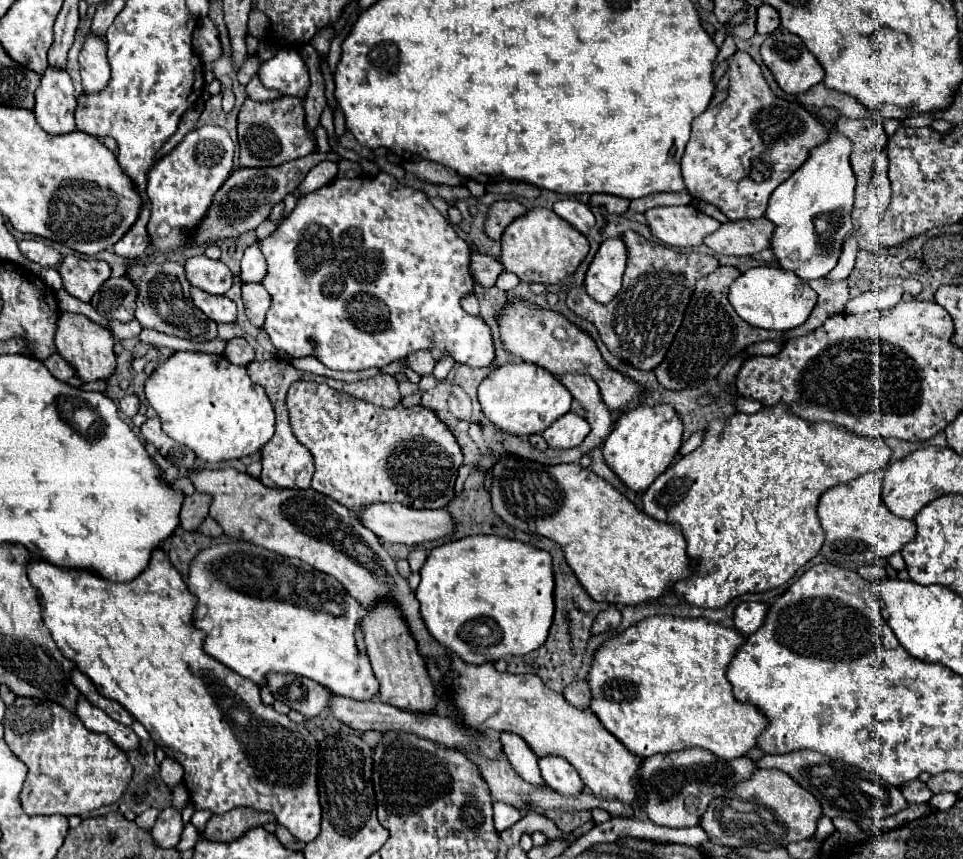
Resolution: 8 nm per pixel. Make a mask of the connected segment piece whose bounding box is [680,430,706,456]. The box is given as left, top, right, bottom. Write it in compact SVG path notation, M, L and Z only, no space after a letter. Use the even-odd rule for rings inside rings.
M700 430L700 432L696 432L696 434L692 434L684 444L682 444L682 448L680 448L680 454L684 456L684 454L690 454L692 450L696 450L702 442L704 442L704 434L706 434L706 430Z

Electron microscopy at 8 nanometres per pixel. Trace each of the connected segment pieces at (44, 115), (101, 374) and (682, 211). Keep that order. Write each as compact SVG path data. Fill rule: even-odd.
M46 68L36 90L34 114L38 124L48 134L70 134L76 130L76 106L78 102L68 72L54 72L54 68Z
M60 312L58 320L56 320L56 334L54 334L54 344L58 354L68 360L78 378L82 378L84 382L92 382L92 380L106 380L110 378L110 374L116 368L116 356L112 352L114 348L114 336L98 326L96 322L92 322L90 318L82 316L82 314L72 314L72 312Z
M658 206L650 208L646 218L658 240L678 248L700 246L708 234L722 226L716 218L696 210L694 206Z

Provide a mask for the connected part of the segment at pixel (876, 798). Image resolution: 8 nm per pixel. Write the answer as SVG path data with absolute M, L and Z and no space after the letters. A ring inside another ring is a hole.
M796 750L796 752L780 754L780 756L768 754L758 760L758 768L776 768L790 774L794 780L798 780L802 788L806 788L808 792L812 792L812 796L818 798L818 802L822 804L822 812L828 818L838 818L838 816L850 818L850 820L888 818L908 806L902 792L886 784L886 780L882 780L880 776L874 776L872 772L866 772L842 762L832 762L830 758L818 752Z

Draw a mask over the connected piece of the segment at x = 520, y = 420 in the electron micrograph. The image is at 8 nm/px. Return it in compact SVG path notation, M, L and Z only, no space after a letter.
M528 362L504 364L492 370L478 386L478 402L484 416L500 430L514 436L528 436L546 430L554 420L570 410L570 392L546 368Z

